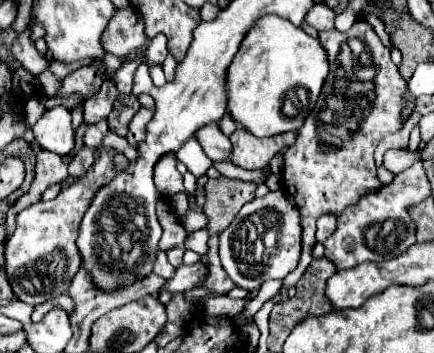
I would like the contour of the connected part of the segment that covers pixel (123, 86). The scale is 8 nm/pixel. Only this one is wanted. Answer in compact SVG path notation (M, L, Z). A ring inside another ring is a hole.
M141 59L125 61L116 71L115 85L121 94L132 94L133 76L137 67L142 63Z

